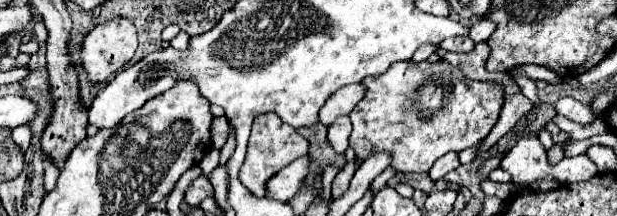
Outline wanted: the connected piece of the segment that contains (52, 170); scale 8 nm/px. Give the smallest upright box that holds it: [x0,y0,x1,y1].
[43,155,59,191]

